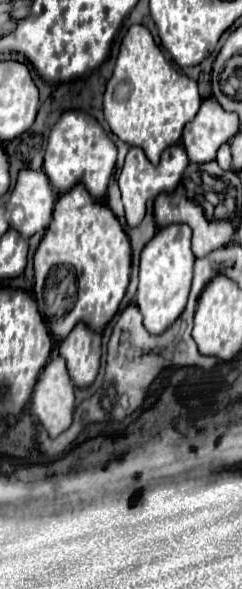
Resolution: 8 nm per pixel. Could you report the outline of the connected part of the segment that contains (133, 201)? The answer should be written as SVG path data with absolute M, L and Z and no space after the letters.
M174 144L170 148L166 148L162 152L162 160L158 166L152 166L148 162L148 158L144 156L142 148L130 148L128 156L126 156L126 162L120 170L120 176L118 176L118 184L120 184L120 192L122 192L122 202L124 202L124 208L126 208L126 222L128 226L138 226L144 218L144 206L150 198L166 192L174 192L174 188L178 186L180 178L182 178L182 172L186 170L188 166L188 156L186 156L186 150L180 146L180 144Z

